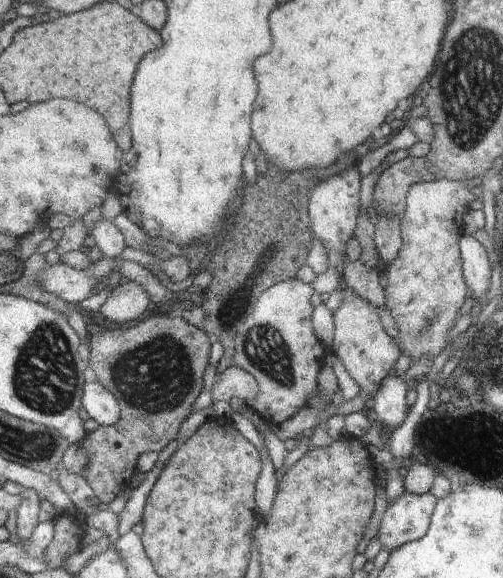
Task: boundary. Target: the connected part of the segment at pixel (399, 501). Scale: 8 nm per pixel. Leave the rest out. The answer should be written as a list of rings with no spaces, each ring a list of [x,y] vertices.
[[[402,492],[382,513],[382,519],[376,531],[379,549],[392,551],[420,539],[427,531],[437,499],[429,492],[422,495],[410,495]]]

